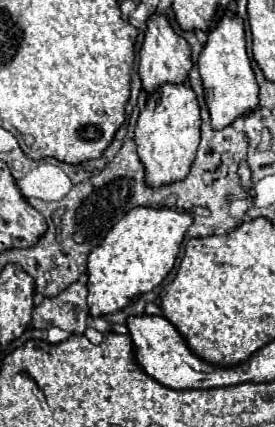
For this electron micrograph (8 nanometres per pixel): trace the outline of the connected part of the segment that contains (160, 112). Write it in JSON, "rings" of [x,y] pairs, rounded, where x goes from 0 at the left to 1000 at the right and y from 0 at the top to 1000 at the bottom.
{"rings":[[[596,194],[553,222],[509,260],[495,288],[502,368],[531,391],[531,424],[553,438],[655,424],[684,410],[727,335],[727,241],[698,204]]]}

